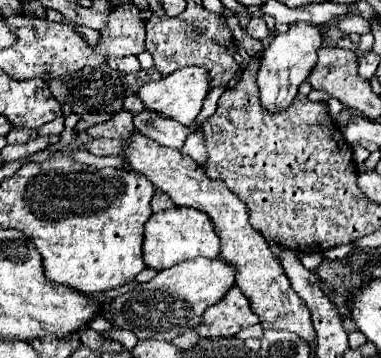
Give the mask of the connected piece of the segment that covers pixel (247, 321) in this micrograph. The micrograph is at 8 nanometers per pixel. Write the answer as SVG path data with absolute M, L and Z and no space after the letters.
M232 286L218 304L210 306L200 324L194 328L198 336L234 336L242 328L258 324L258 316L250 310L250 302L238 286Z

